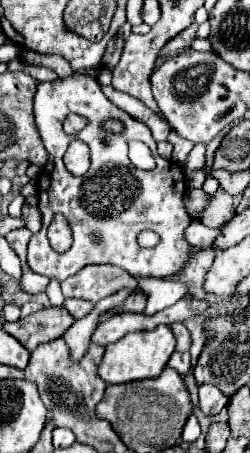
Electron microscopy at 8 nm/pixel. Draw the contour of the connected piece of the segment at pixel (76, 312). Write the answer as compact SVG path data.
M64 300L64 308L74 318L82 318L82 316L86 316L86 314L90 314L94 310L94 304L90 304L88 300Z

